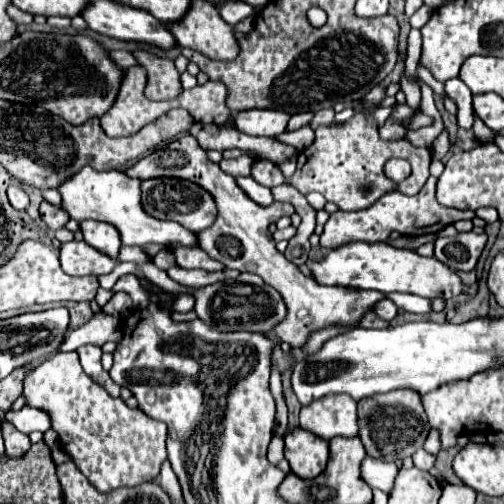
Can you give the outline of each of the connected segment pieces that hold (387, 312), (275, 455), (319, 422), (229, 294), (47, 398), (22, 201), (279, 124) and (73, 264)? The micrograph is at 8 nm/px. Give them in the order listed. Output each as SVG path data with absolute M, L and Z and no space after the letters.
M379 300L375 306L373 306L373 312L381 318L381 320L387 320L387 322L391 322L395 316L397 316L397 308L395 308L395 304L391 302L391 300Z
M273 436L268 446L267 458L271 464L279 464L283 460L283 438Z
M333 394L301 408L301 428L329 440L357 434L357 402L347 394Z
M241 274L237 280L223 280L205 288L185 288L177 282L171 282L171 292L191 292L195 296L195 312L209 326L219 328L219 332L235 330L253 330L253 332L273 332L273 326L287 316L283 296L267 286L259 276Z
M55 352L45 362L37 364L23 380L23 394L27 404L33 408L39 408L49 414L51 430L59 434L61 446L65 454L75 462L75 466L87 476L87 480L103 494L113 492L123 486L139 486L145 482L153 482L159 476L163 460L167 460L165 450L165 438L167 438L167 426L163 422L157 422L149 418L139 408L129 408L121 398L113 398L107 394L105 388L101 388L97 382L93 382L81 368L77 352Z
M9 186L7 196L9 196L11 206L15 206L17 210L25 210L29 206L29 198L27 198L27 194L23 190L19 190L19 186Z
M243 110L235 116L233 126L249 136L279 136L285 132L289 114L279 110Z
M71 240L61 244L61 266L71 276L99 276L113 270L117 260L111 260L103 252L87 246L83 240Z

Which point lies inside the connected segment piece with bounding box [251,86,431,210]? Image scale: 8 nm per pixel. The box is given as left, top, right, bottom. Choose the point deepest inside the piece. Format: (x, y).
(345, 163)

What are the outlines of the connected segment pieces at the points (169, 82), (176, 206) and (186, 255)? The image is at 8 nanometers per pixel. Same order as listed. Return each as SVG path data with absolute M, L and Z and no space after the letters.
M137 50L133 54L137 62L147 70L147 98L151 100L171 100L183 92L179 72L171 60L157 58L149 52Z
M149 178L149 180L143 180L141 192L143 192L141 202L145 212L159 220L179 222L191 232L203 232L207 230L207 226L215 224L215 216L217 216L215 198L195 182L179 180L179 178Z
M171 246L175 260L181 268L203 268L203 270L221 270L225 268L221 262L209 258L201 248L183 248L183 246Z

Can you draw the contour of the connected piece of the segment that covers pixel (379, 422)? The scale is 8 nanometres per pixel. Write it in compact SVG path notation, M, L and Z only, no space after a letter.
M395 390L359 400L359 436L367 456L377 460L397 460L413 454L429 434L427 416L421 406L421 396L411 390Z

